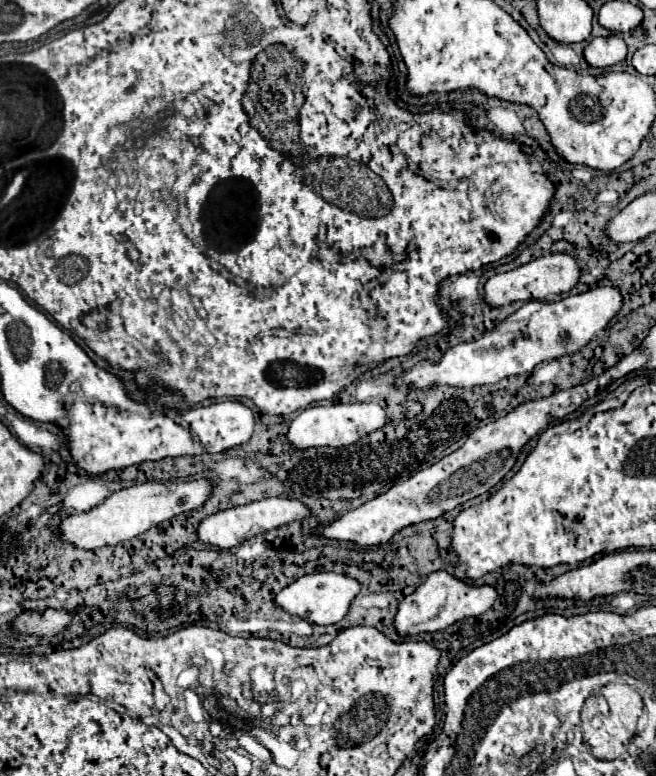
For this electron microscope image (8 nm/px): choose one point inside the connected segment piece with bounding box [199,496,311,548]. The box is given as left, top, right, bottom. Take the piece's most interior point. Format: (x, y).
(228, 528)

